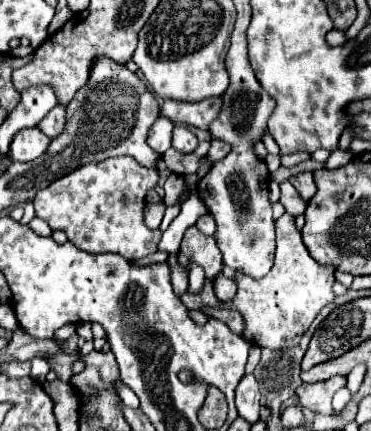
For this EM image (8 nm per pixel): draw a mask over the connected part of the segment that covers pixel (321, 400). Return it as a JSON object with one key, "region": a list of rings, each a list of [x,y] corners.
{"region":[[[336,375],[332,379],[320,381],[320,383],[302,383],[298,387],[300,407],[330,415],[332,413],[332,405],[330,405],[332,395],[344,385],[346,385],[346,377],[342,377],[342,375]]]}

